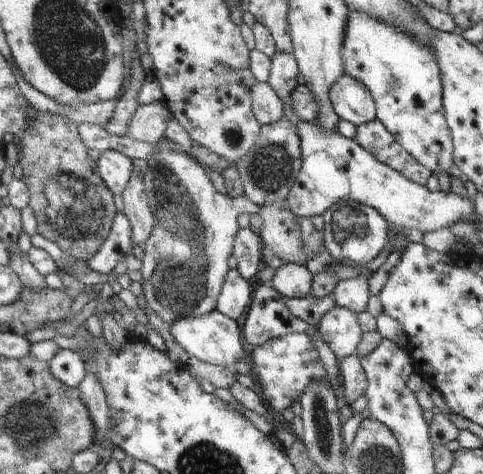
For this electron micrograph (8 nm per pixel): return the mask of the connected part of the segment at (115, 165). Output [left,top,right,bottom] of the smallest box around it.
[97,151,132,195]

